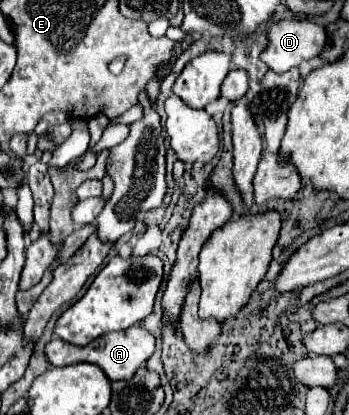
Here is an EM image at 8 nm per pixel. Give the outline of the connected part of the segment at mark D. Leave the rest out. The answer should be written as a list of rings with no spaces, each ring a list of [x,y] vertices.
[[[280,20],[268,28],[268,46],[260,54],[260,60],[282,74],[300,66],[302,60],[318,56],[326,38],[324,26],[318,26],[312,20]]]

